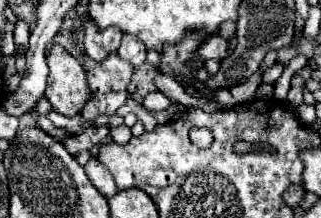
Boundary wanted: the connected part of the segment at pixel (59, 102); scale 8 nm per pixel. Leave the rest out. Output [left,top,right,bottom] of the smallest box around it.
[45,46,91,116]

